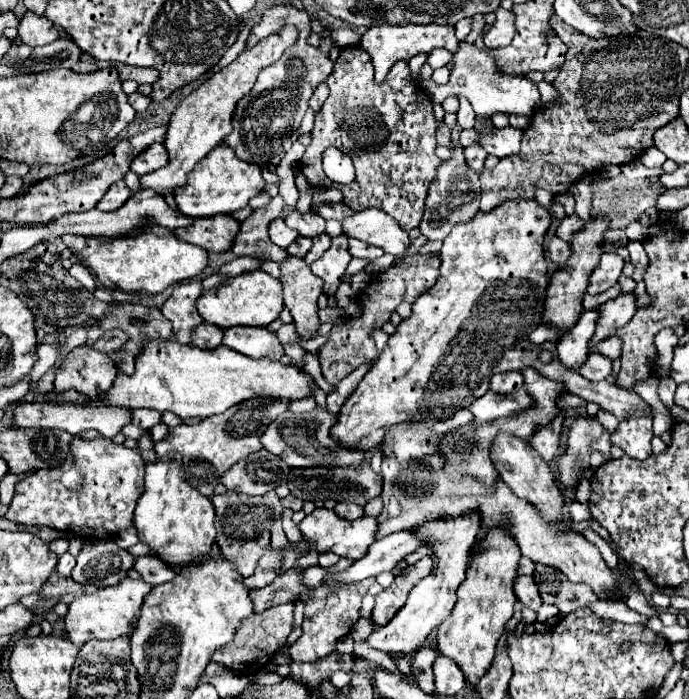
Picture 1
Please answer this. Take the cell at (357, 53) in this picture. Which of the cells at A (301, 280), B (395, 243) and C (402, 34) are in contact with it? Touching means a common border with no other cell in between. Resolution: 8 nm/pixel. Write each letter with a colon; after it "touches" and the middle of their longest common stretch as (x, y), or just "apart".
A: apart
B: touches (386, 214)
C: touches (373, 66)

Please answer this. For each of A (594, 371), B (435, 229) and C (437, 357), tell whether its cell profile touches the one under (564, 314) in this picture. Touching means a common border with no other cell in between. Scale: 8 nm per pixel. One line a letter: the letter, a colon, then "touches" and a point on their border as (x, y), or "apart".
A: apart
B: apart
C: touches (545, 298)

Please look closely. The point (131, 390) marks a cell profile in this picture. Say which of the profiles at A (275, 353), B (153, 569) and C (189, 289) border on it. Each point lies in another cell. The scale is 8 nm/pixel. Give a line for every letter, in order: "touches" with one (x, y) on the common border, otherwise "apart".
A: touches (250, 356)
B: apart
C: touches (181, 342)

